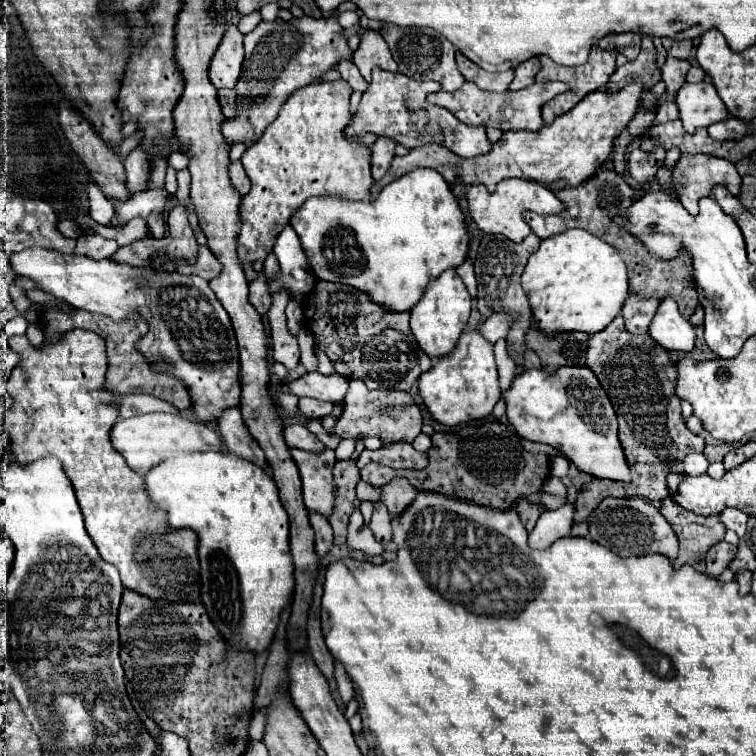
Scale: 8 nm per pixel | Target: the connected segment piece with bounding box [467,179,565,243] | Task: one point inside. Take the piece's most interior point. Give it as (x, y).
(501, 212)

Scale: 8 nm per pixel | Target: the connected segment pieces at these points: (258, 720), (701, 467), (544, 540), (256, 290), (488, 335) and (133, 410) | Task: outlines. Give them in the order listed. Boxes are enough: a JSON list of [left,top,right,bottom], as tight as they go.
[[251,711,267,739],[683,453,709,477],[529,503,575,549],[249,273,271,315],[477,313,509,345],[119,395,179,417]]

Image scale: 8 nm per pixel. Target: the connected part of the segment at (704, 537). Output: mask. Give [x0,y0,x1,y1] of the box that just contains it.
[661,497,725,573]

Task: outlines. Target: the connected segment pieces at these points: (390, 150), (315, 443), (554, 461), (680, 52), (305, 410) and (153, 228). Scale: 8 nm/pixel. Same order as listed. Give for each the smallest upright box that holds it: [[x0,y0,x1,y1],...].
[[371,137,395,181],[285,425,325,453],[550,456,570,477],[661,39,693,59],[299,397,333,419],[147,213,165,239]]

